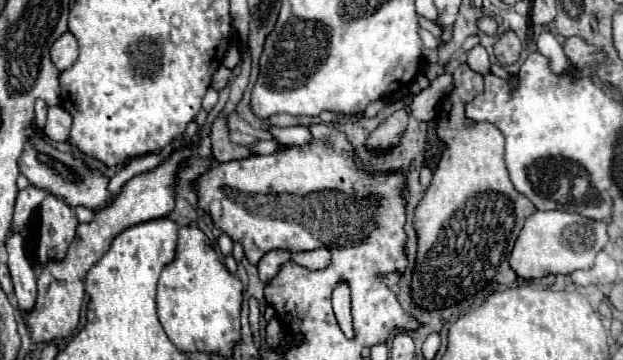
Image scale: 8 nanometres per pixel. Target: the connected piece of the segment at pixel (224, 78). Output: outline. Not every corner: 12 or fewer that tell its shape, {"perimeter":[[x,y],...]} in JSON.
{"perimeter":[[226,66],[214,72],[212,88],[222,90],[232,78]]}

